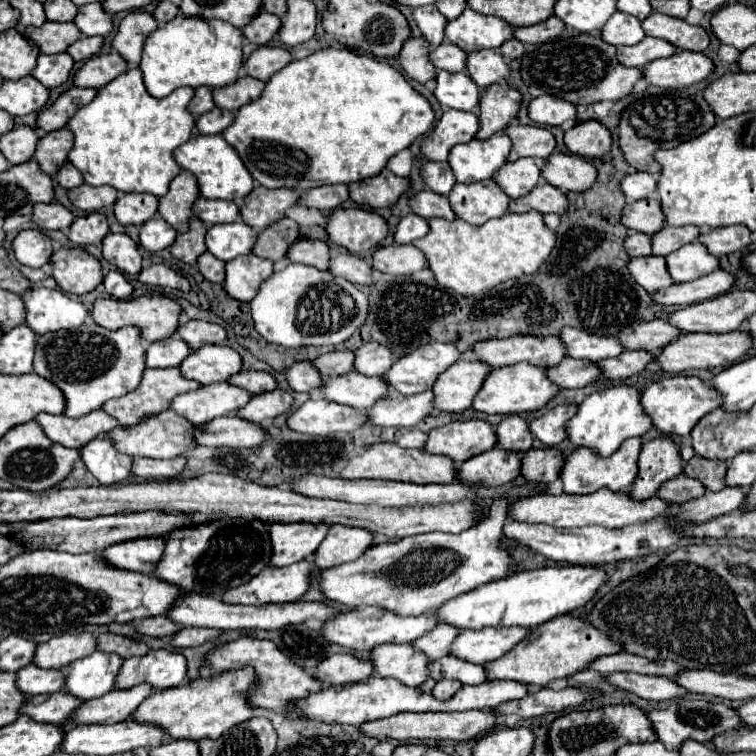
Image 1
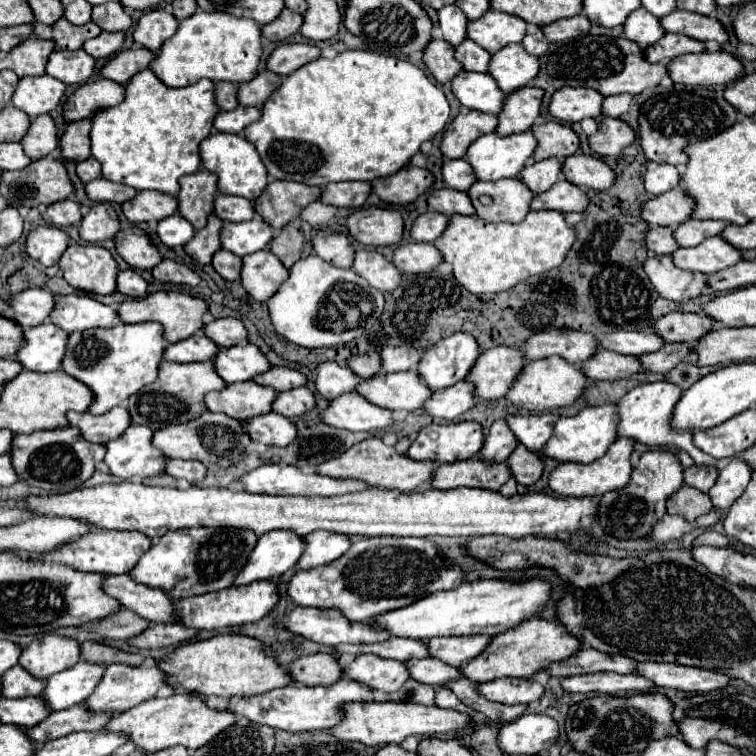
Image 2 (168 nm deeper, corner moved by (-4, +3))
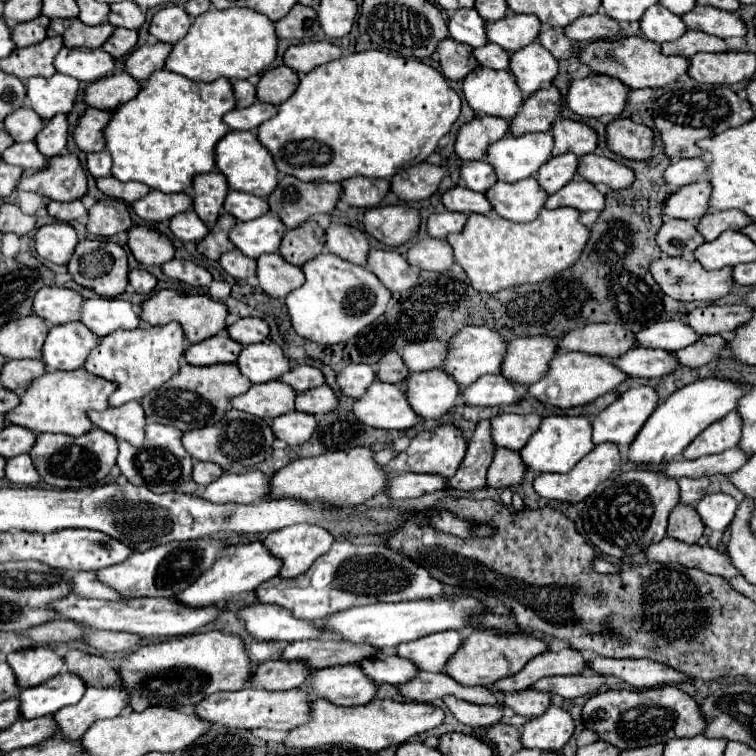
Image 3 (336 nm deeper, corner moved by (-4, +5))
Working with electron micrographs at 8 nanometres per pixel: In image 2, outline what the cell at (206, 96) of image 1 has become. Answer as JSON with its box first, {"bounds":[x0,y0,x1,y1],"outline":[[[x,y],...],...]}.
{"bounds":[215,82,237,110],"outline":[[[215,82],[215,102],[219,110],[233,110],[237,106],[237,88],[229,82]]]}

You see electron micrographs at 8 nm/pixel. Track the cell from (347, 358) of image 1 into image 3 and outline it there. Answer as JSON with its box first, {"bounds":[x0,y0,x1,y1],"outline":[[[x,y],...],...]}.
{"bounds":[377,352,409,386],"outline":[[[387,352],[381,360],[379,360],[379,370],[377,370],[377,376],[379,380],[383,382],[391,382],[391,384],[399,384],[403,386],[407,376],[409,376],[409,370],[401,358],[399,352]]]}

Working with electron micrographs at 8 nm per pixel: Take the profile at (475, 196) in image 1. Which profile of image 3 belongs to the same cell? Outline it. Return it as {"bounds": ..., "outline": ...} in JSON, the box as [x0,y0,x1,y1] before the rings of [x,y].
{"bounds":[487,178,549,222],"outline":[[[525,178],[513,184],[497,182],[487,192],[487,198],[499,216],[513,222],[531,222],[543,210],[549,194],[539,186],[535,178]]]}

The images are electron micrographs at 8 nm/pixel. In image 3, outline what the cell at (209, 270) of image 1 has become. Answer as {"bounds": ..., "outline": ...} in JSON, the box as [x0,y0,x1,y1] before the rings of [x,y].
{"bounds":[219,248,257,280],"outline":[[[237,248],[231,252],[225,252],[219,258],[219,264],[223,266],[223,270],[227,274],[231,274],[237,280],[255,280],[255,270],[257,270],[257,262],[253,258],[243,256]]]}

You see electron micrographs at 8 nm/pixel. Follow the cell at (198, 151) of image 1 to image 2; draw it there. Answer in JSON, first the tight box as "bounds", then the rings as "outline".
{"bounds":[199,132,267,200],"outline":[[[213,132],[207,136],[201,146],[199,146],[199,156],[201,156],[201,166],[207,168],[209,172],[217,174],[217,186],[219,192],[223,194],[233,194],[233,196],[243,196],[249,200],[255,200],[263,188],[267,186],[267,170],[251,142],[247,142],[243,136],[237,134],[225,134],[225,132]]]}

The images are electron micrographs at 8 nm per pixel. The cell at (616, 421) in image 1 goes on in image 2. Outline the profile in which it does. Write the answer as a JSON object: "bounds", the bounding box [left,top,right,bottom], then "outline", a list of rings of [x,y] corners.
{"bounds":[543,404,619,462],"outline":[[[599,404],[599,406],[587,406],[579,410],[575,416],[559,418],[555,424],[555,434],[543,448],[545,456],[555,458],[559,462],[593,462],[601,458],[607,448],[617,440],[617,428],[619,428],[619,412],[617,404]]]}

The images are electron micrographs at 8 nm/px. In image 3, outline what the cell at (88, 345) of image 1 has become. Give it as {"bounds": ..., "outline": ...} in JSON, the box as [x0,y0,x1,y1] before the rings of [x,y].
{"bounds":[85,322,189,406],"outline":[[[179,322],[151,328],[139,326],[135,330],[119,330],[101,340],[99,348],[95,348],[95,352],[91,352],[91,356],[87,358],[85,370],[91,370],[93,374],[103,376],[107,380],[115,380],[119,384],[119,390],[111,396],[109,404],[121,406],[131,400],[141,400],[145,394],[159,388],[173,374],[177,374],[187,346],[189,344]]]}

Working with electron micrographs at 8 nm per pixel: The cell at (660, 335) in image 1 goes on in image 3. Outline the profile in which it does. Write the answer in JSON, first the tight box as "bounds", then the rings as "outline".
{"bounds":[687,304,755,334],"outline":[[[733,304],[733,306],[701,306],[695,308],[687,316],[687,324],[695,328],[695,332],[703,334],[729,334],[735,332],[739,326],[747,324],[753,318],[755,310],[747,304]]]}

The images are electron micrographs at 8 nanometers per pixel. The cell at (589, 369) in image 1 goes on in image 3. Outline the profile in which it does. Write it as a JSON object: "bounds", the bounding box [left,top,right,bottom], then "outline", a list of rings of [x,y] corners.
{"bounds":[613,346,679,378],"outline":[[[643,346],[631,348],[627,356],[619,356],[613,362],[617,368],[627,370],[629,376],[643,376],[643,378],[659,378],[665,374],[673,374],[679,368],[679,362],[673,352]]]}

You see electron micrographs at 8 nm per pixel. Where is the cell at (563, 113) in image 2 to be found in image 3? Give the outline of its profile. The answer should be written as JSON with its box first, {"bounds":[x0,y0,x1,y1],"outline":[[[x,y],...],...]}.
{"bounds":[567,74,631,118],"outline":[[[595,74],[571,82],[567,106],[583,118],[619,116],[627,106],[629,92],[631,88],[627,88],[621,80]]]}

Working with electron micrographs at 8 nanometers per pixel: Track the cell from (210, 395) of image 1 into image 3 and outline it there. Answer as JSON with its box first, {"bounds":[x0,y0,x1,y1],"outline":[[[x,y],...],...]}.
{"bounds":[231,382,297,420],"outline":[[[265,382],[253,384],[245,394],[235,396],[231,406],[263,420],[273,420],[295,410],[295,396],[297,392],[285,382]]]}

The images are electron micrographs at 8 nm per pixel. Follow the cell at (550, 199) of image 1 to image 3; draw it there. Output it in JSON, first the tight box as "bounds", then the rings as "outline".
{"bounds":[545,178,605,212],"outline":[[[575,178],[571,184],[551,194],[545,204],[545,208],[561,208],[561,206],[571,206],[577,208],[579,212],[587,212],[587,210],[601,212],[605,208],[605,194],[601,194],[597,186],[593,186],[591,182],[583,178]]]}

